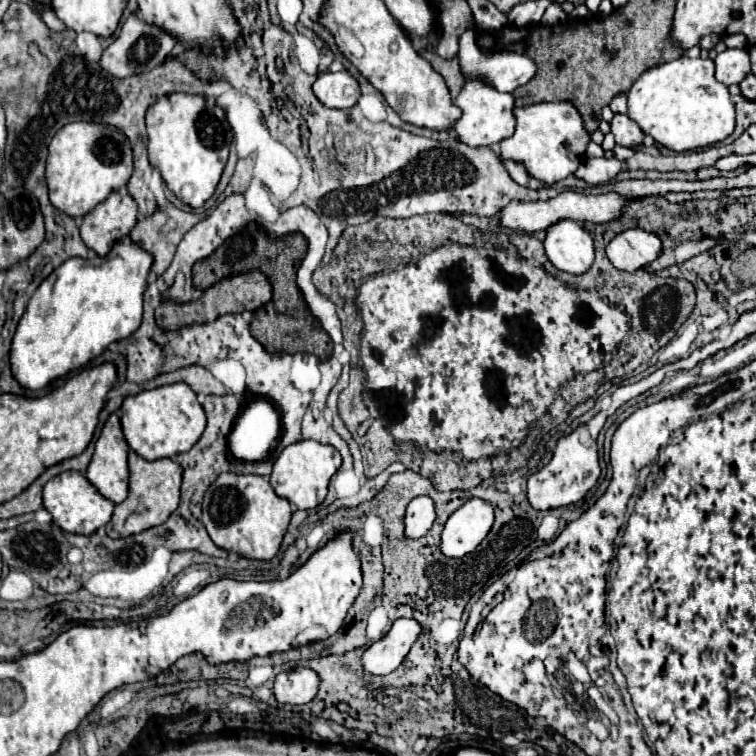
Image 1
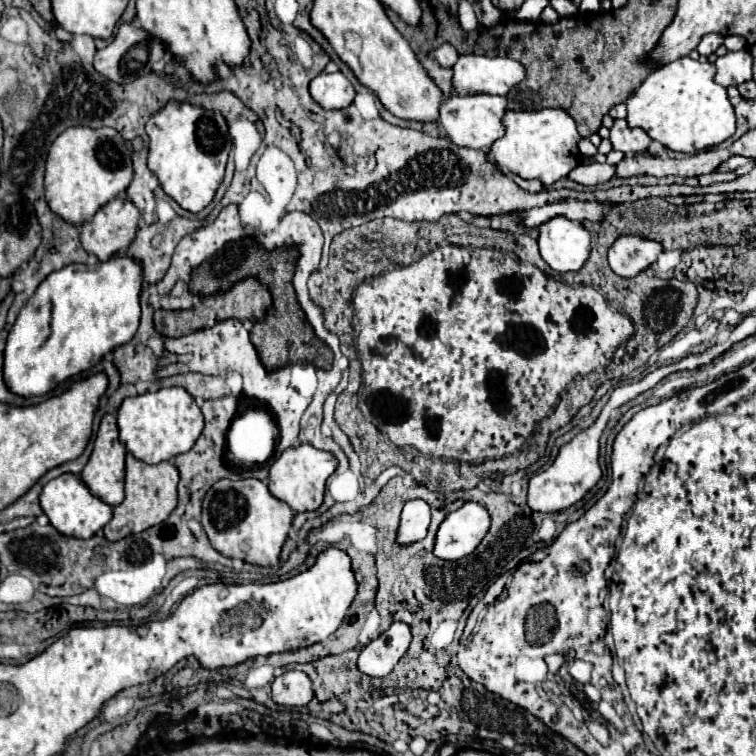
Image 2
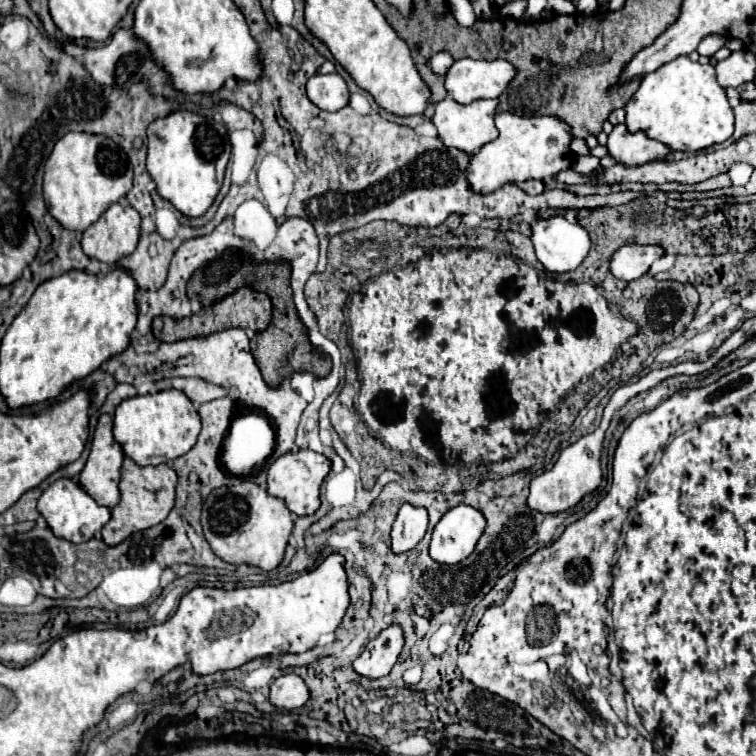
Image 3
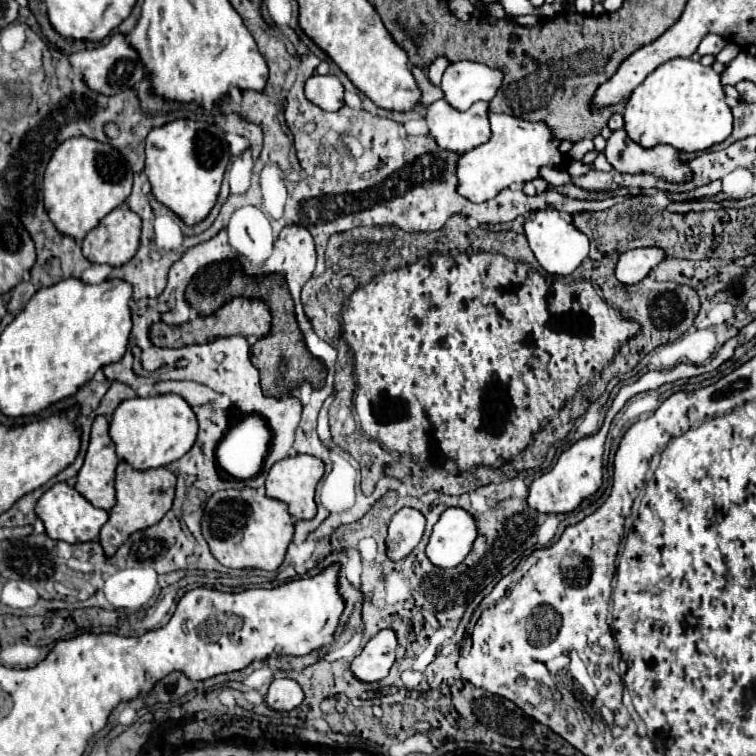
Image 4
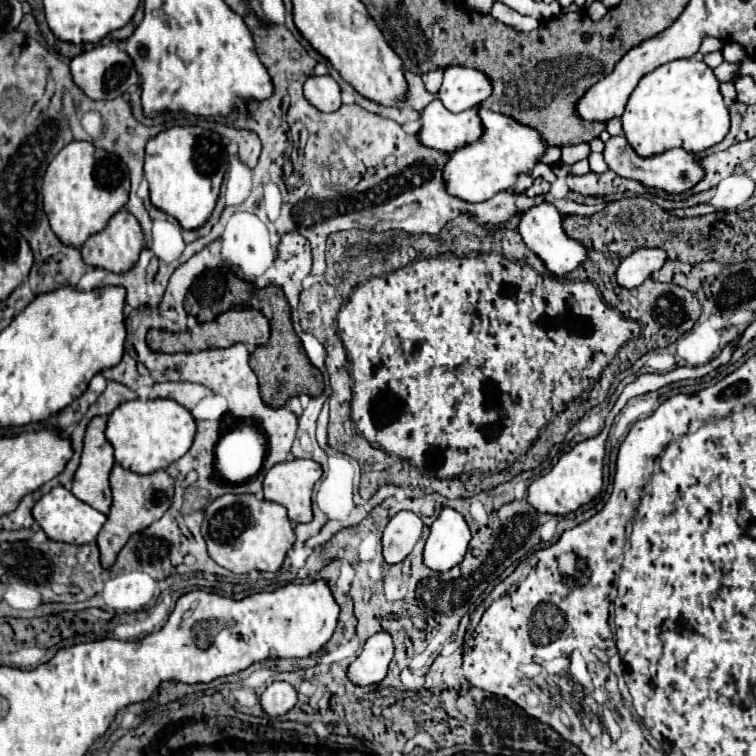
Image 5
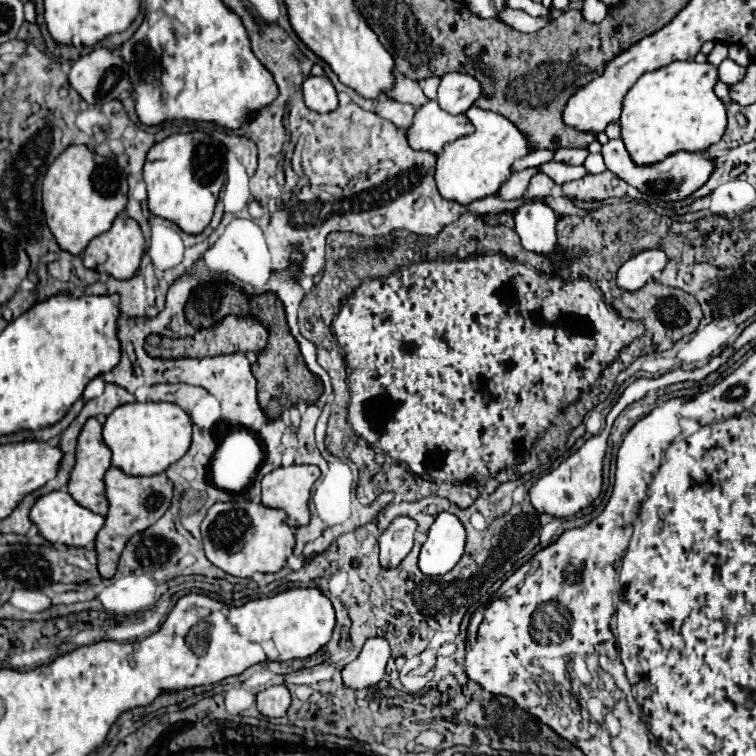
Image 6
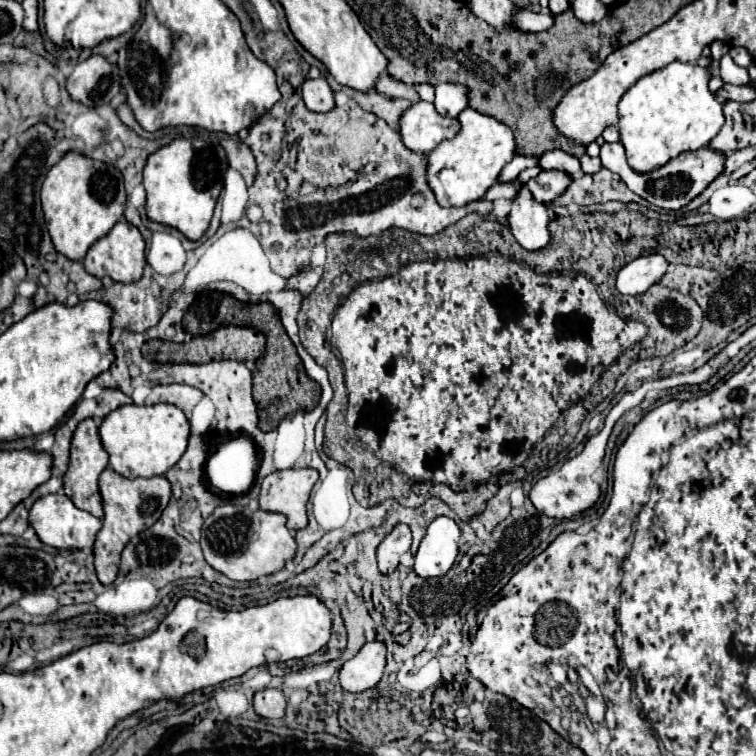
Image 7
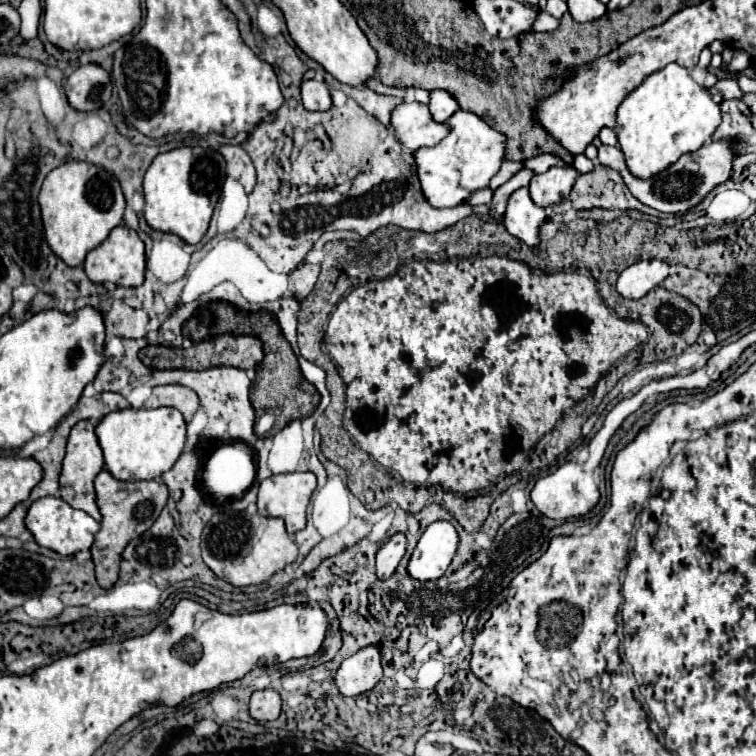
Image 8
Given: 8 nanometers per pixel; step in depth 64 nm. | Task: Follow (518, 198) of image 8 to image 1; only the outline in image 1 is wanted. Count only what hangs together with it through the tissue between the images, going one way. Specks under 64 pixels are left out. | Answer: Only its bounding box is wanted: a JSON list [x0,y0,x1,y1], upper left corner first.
[544,220,594,274]

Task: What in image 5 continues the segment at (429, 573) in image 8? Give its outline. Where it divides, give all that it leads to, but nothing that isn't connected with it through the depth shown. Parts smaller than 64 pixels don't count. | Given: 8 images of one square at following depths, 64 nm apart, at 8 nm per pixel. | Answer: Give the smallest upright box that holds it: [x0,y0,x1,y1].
[424,508,470,572]

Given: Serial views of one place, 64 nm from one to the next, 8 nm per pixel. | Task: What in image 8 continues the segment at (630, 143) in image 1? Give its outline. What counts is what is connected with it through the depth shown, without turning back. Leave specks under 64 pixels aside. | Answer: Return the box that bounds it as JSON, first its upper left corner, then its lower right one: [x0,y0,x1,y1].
[598,138,736,214]

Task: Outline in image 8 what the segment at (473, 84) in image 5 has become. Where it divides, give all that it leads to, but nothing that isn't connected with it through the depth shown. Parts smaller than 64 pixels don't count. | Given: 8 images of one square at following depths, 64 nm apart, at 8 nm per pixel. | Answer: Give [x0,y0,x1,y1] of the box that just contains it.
[428,90,458,122]

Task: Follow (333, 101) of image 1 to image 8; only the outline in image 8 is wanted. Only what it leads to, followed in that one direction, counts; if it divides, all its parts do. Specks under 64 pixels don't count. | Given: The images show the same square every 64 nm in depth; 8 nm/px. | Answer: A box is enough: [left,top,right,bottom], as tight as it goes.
[302,80,332,110]

